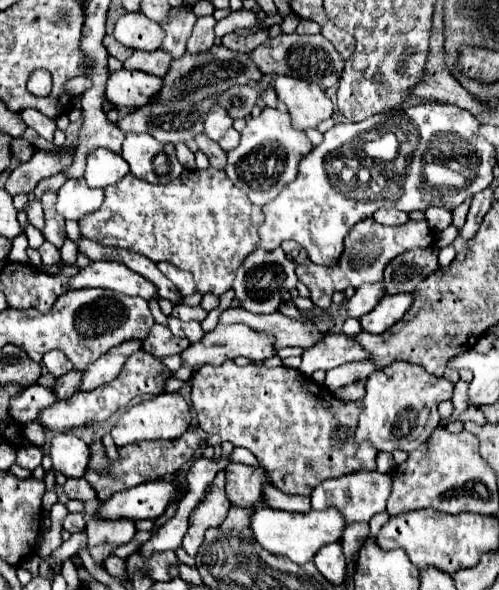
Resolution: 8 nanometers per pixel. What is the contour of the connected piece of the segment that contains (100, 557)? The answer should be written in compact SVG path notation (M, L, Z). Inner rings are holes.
M100 545L89 548L89 553L97 562L97 564L101 565L103 562L109 557L110 553L117 548L117 546L111 546L111 545Z

